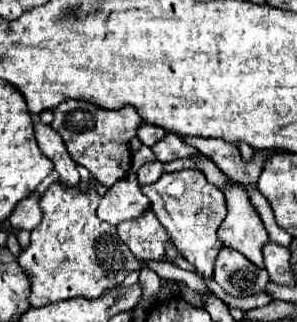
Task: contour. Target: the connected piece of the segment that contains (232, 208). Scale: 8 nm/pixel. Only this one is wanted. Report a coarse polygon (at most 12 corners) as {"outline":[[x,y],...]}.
{"outline":[[235,183],[223,193],[227,217],[221,243],[265,269],[269,235]]}

